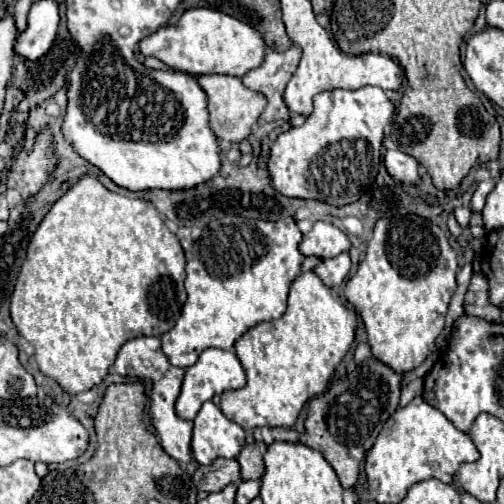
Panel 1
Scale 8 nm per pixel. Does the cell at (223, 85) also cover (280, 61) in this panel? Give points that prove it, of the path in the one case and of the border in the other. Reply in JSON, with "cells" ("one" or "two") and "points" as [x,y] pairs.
{"cells":"two","points":[[242,79],[246,88],[262,92],[267,98],[267,106],[261,115],[260,122]]}

